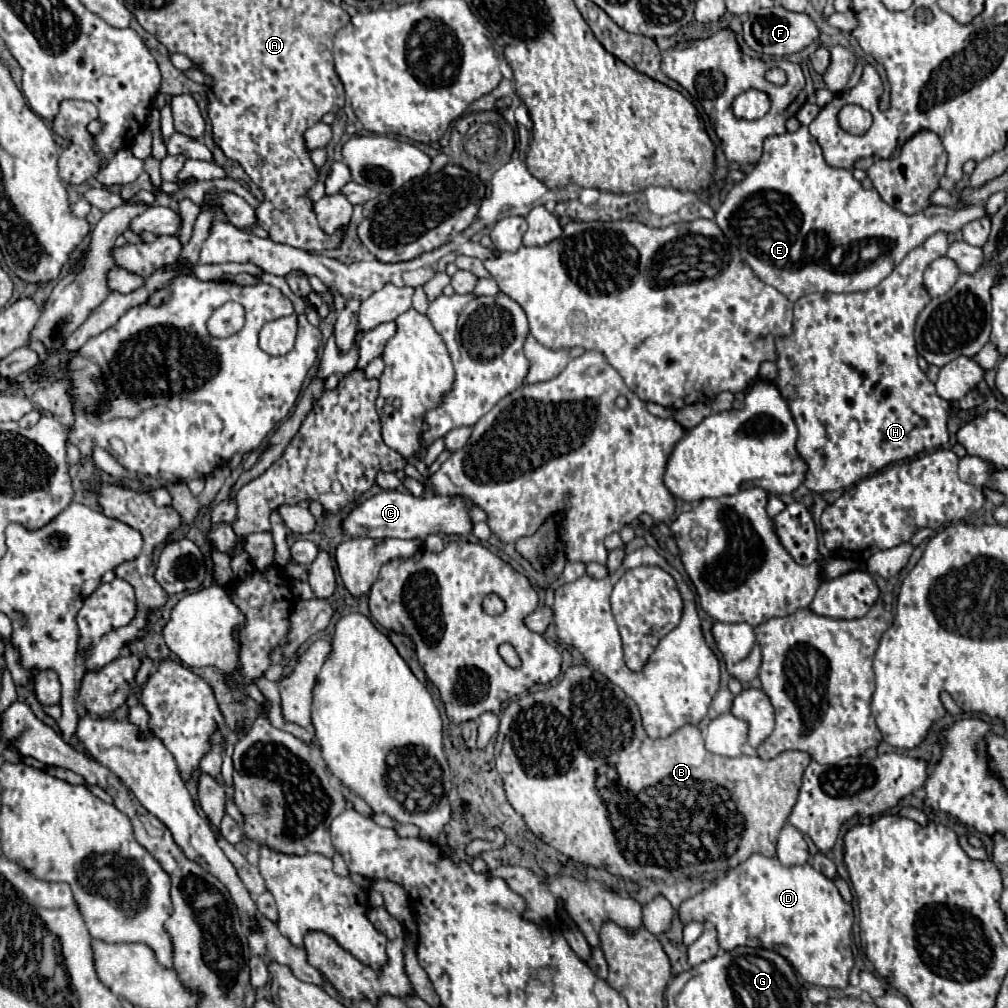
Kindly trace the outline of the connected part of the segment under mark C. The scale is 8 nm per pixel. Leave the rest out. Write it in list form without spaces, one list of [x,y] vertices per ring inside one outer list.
[[[387,490],[359,504],[351,510],[343,522],[343,532],[349,538],[403,538],[403,540],[425,540],[429,534],[463,534],[471,532],[467,506],[461,496],[425,496],[415,498],[409,492]]]

